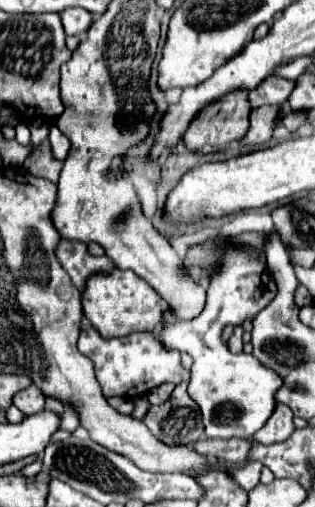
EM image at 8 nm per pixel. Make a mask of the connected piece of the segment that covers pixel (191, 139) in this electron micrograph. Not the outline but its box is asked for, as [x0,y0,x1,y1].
[183,90,251,148]

